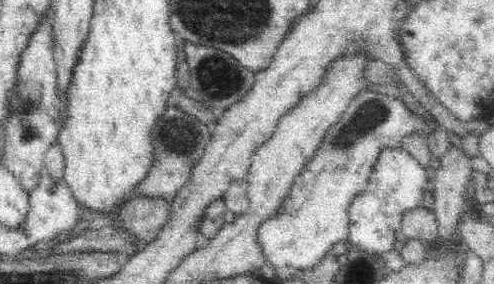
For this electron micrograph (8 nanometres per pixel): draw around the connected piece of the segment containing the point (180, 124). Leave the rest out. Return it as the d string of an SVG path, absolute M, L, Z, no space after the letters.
M165 106L162 113L154 119L150 131L150 166L143 179L125 193L141 199L156 199L157 201L170 200L185 184L192 179L196 163L199 163L202 152L211 139L211 125L203 124L188 114Z

